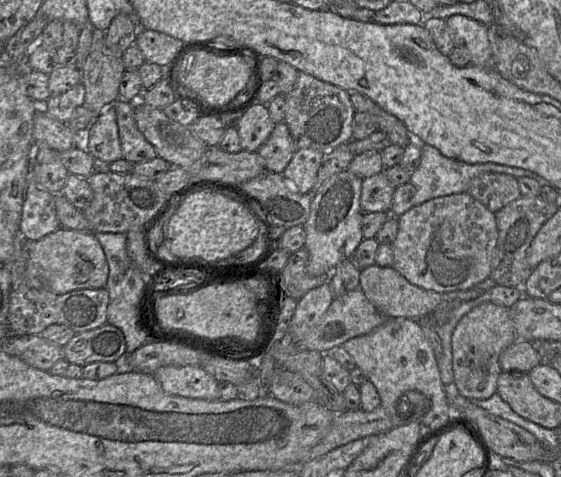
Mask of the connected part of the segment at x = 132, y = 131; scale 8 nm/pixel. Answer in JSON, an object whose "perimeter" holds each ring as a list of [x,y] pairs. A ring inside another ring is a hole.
{"perimeter":[[[118,98],[113,102],[113,107],[117,115],[123,158],[134,164],[154,159],[157,153],[153,145],[139,131],[134,120],[135,102]]]}

